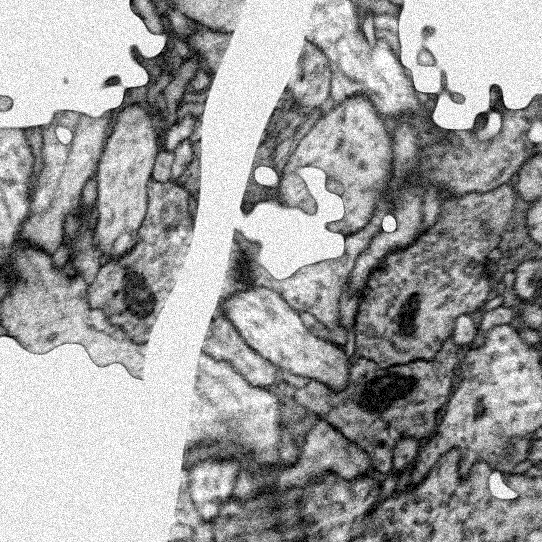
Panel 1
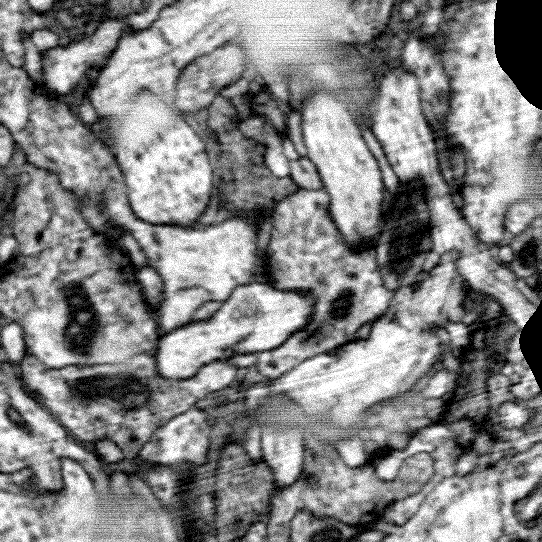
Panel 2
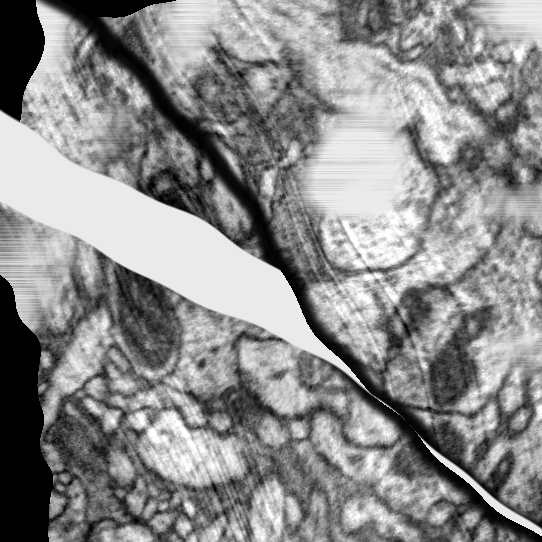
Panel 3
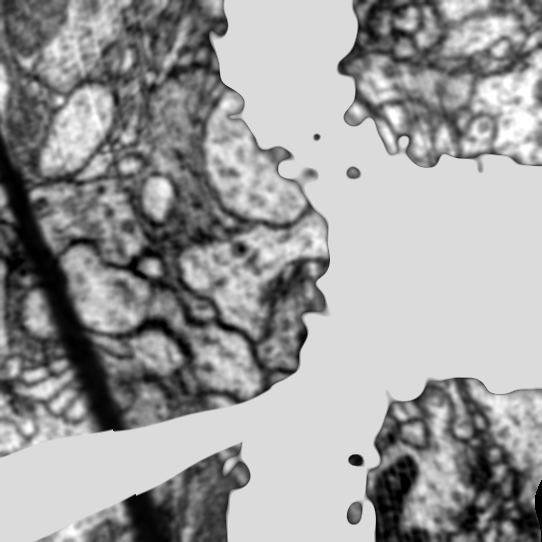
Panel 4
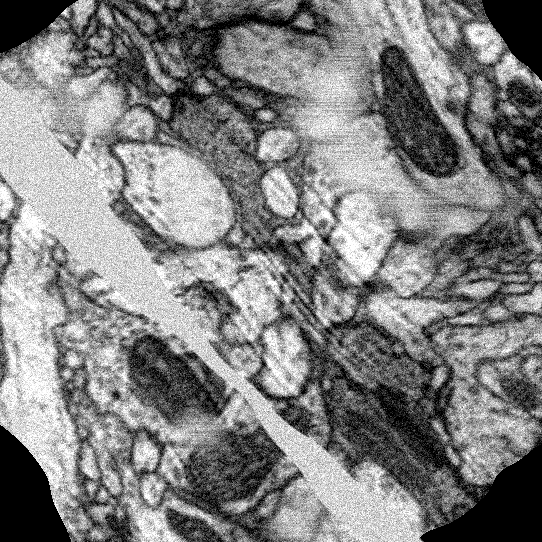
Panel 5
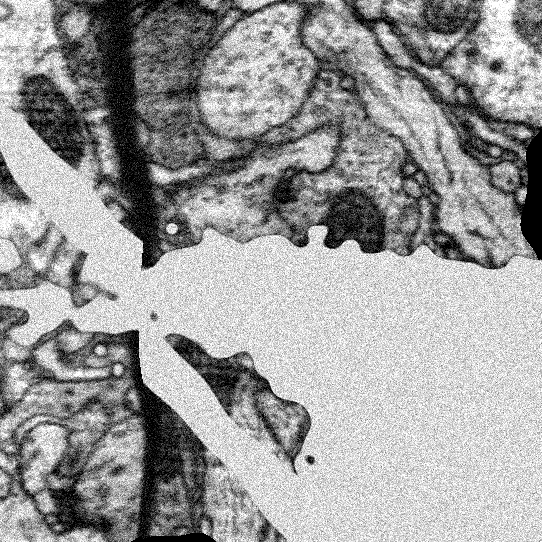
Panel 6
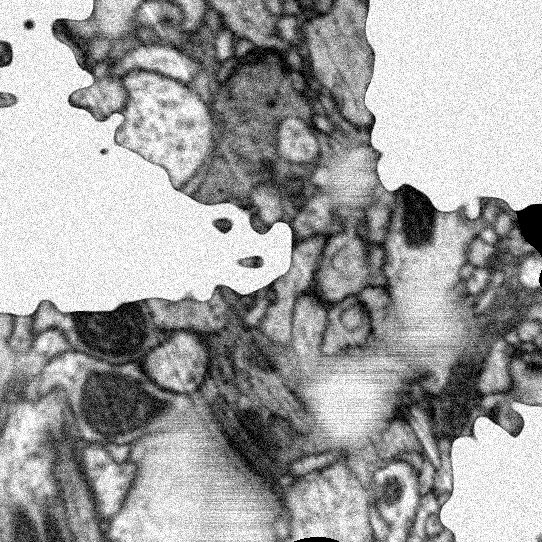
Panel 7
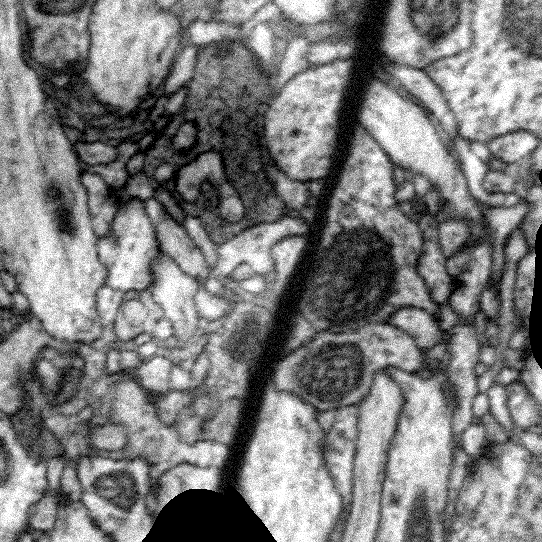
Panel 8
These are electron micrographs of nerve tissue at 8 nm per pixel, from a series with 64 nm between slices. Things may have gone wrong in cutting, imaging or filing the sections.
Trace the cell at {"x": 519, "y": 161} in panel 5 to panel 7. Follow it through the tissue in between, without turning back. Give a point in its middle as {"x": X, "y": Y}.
{"x": 480, "y": 254}

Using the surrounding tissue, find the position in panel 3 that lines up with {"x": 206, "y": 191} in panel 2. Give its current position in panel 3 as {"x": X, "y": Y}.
{"x": 322, "y": 247}

